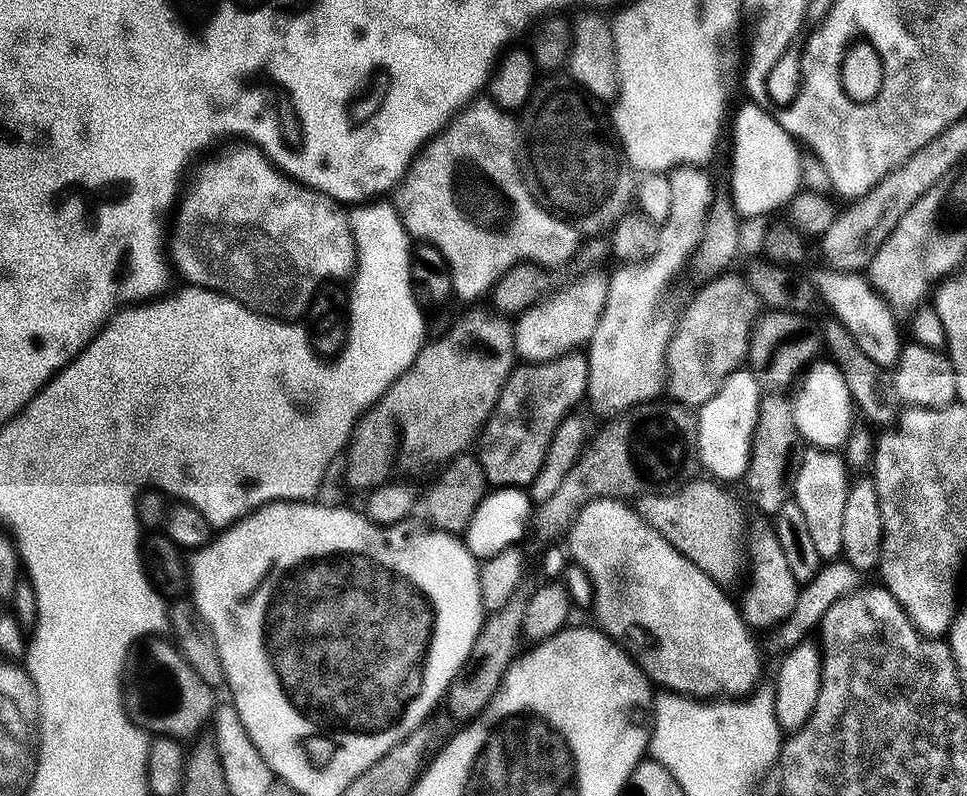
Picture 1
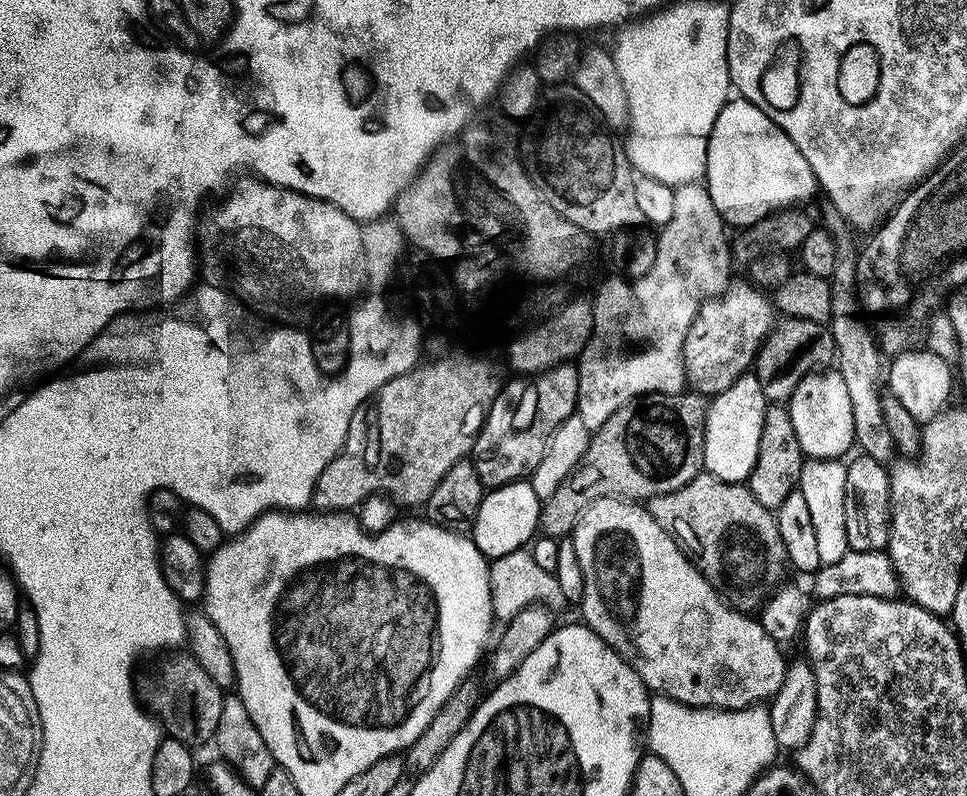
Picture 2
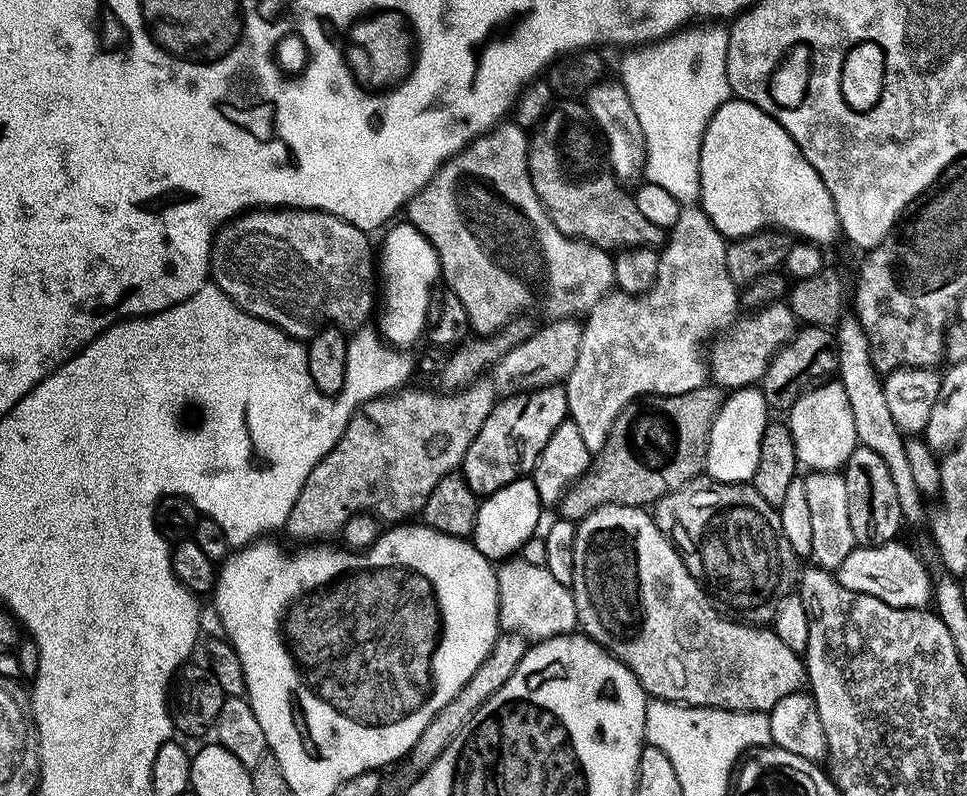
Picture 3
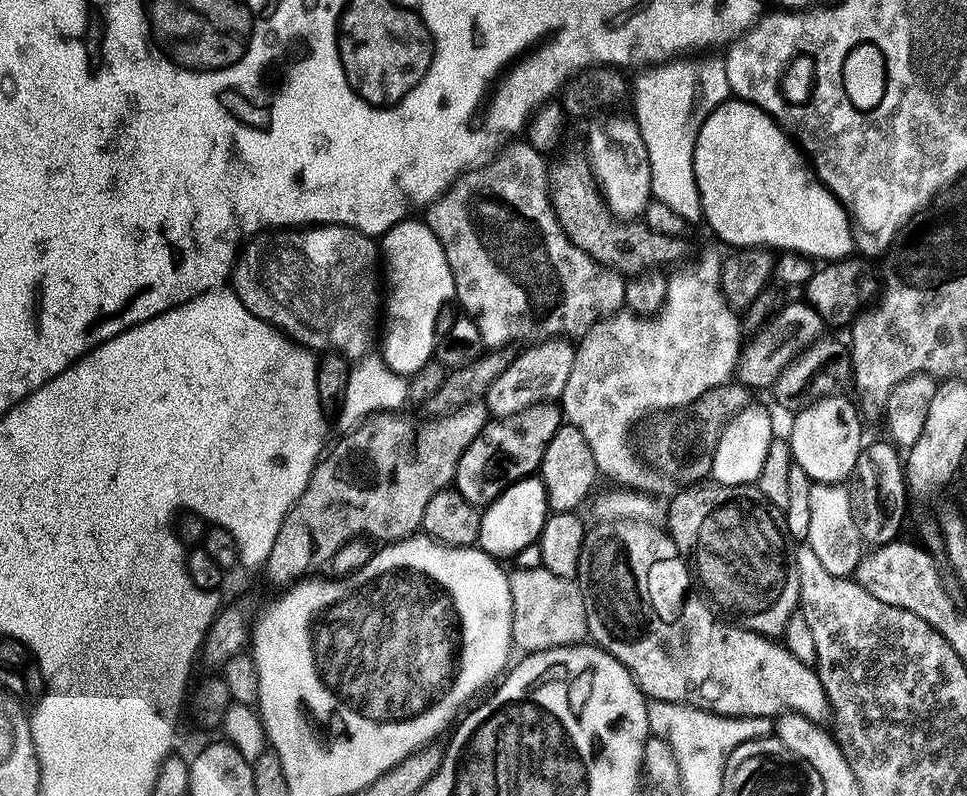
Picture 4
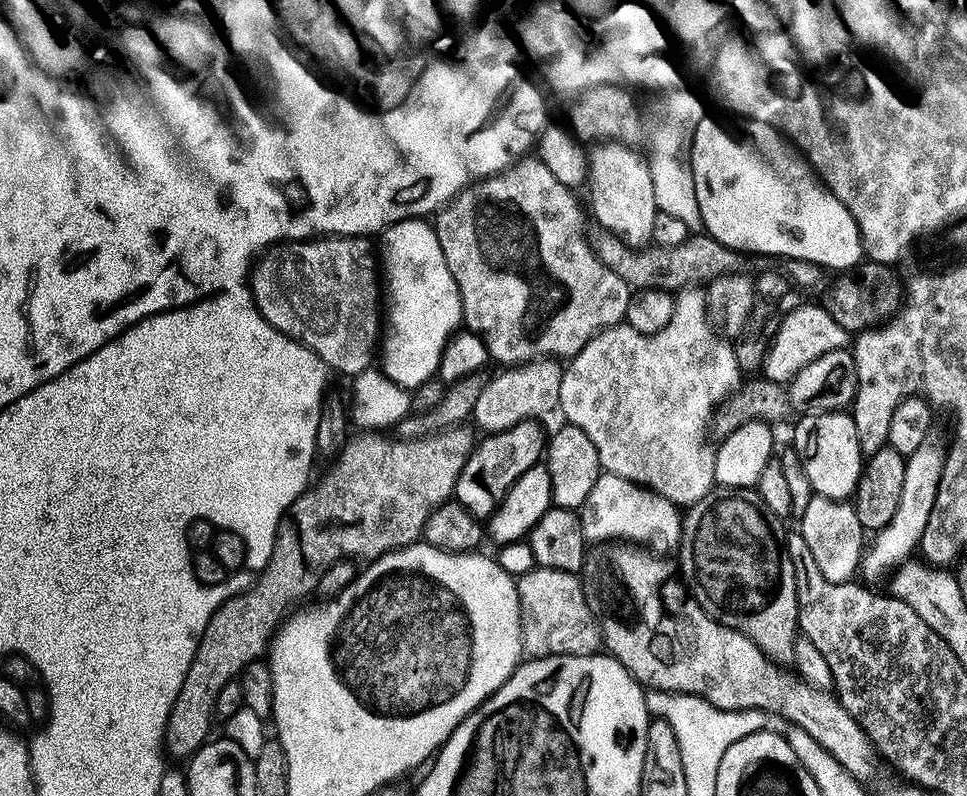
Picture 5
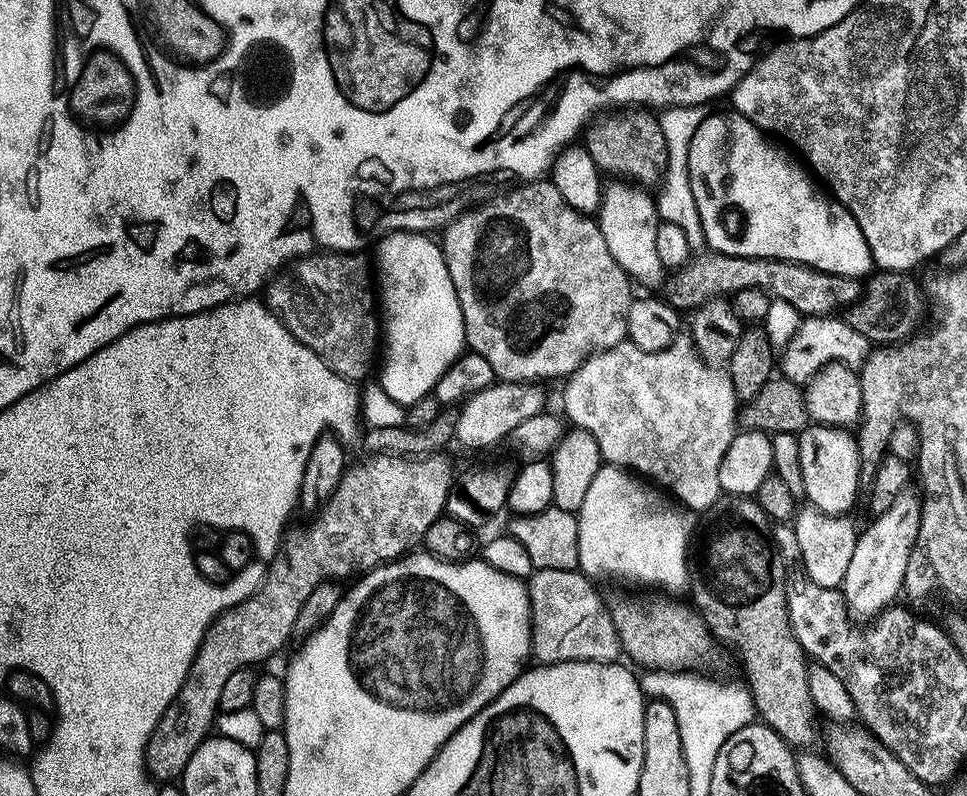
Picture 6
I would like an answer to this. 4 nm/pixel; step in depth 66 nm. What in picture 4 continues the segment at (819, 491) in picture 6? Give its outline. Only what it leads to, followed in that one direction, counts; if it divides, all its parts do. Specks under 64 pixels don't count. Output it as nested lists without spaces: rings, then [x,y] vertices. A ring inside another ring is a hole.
[[[837,394],[815,400],[791,417],[792,459],[815,483],[838,484],[847,481],[854,470],[854,462],[858,462],[862,447],[860,416],[846,397],[847,395]]]

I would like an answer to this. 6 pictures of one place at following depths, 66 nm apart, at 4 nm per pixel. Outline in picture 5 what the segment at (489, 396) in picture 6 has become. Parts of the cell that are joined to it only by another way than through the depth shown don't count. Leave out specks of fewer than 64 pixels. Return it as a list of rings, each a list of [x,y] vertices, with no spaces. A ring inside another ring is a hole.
[[[556,358],[531,360],[528,364],[505,367],[496,377],[493,375],[482,394],[478,394],[478,402],[472,411],[475,427],[480,427],[481,433],[491,434],[510,430],[510,426],[523,420],[544,418],[551,408],[555,409],[560,403],[563,377],[564,368]]]

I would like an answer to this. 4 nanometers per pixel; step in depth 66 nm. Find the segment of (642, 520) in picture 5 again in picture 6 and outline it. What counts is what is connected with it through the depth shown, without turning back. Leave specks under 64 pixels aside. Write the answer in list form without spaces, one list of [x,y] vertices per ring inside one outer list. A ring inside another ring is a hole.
[[[605,463],[598,474],[594,474],[594,482],[590,482],[590,490],[578,513],[579,571],[589,578],[601,576],[604,580],[649,584],[652,588],[661,588],[664,594],[680,594],[676,592],[683,588],[685,591],[690,584],[688,543],[692,540],[692,519],[694,516],[691,511],[685,510],[671,495],[665,494],[647,479],[633,474],[627,468]]]

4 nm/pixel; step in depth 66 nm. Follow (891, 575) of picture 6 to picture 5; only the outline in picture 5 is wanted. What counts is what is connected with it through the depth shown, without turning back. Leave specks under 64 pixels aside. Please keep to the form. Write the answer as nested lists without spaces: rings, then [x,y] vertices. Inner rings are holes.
[[[930,438],[922,442],[922,446],[914,450],[914,454],[906,457],[906,478],[902,478],[902,498],[898,498],[898,510],[894,510],[894,518],[890,518],[888,525],[873,535],[876,536],[873,540],[871,537],[870,543],[865,547],[864,557],[860,559],[859,575],[865,576],[865,581],[880,580],[884,575],[885,579],[893,569],[917,551],[923,531],[930,520],[931,511],[934,510],[945,455],[945,445],[939,444],[936,438]]]

